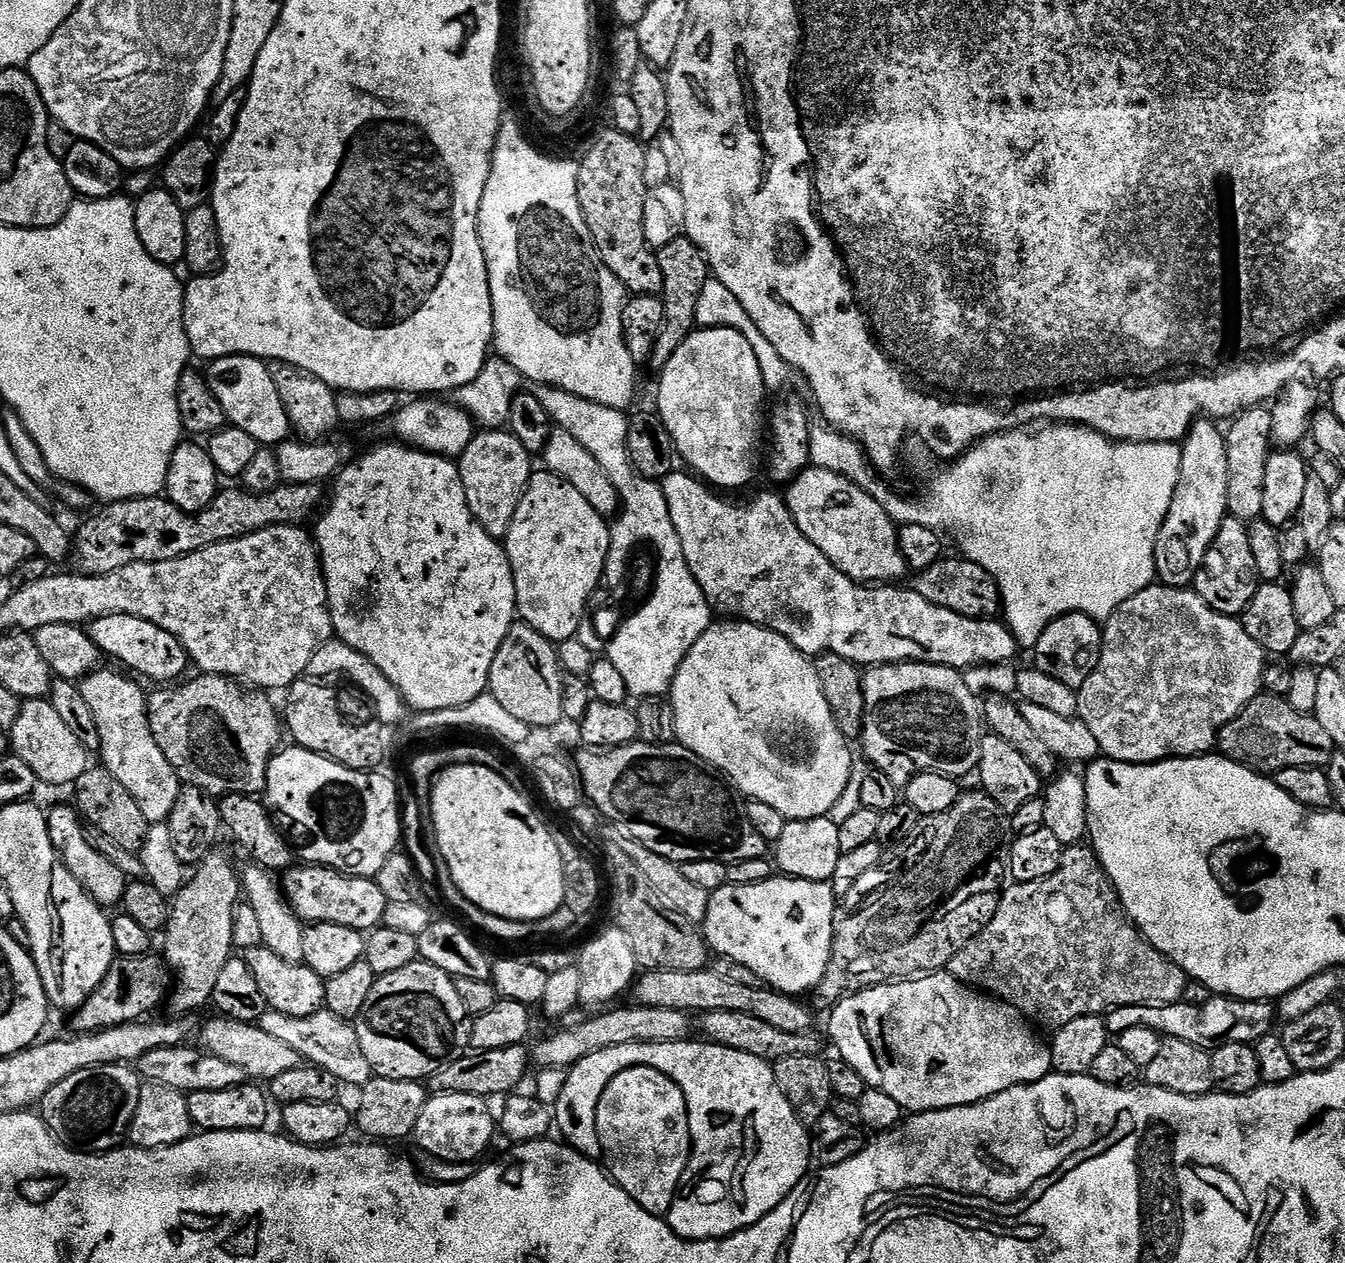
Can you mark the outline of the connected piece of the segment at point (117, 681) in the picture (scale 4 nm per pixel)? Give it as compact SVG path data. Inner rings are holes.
M104 666L79 681L82 698L86 698L86 706L90 706L98 726L98 756L104 759L102 767L110 770L110 774L130 790L148 825L162 824L170 818L182 785L170 762L166 762L166 754L162 754L158 742L154 742L154 734L150 734L146 692L135 684L137 681L131 675L120 672L111 672Z

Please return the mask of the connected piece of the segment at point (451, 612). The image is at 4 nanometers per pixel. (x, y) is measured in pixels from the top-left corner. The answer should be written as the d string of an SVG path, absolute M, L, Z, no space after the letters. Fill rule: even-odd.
M399 442L391 443L370 449L365 456L363 453L340 471L334 480L336 497L329 504L327 501L322 515L315 521L314 539L316 547L320 549L320 564L324 568L328 608L332 611L332 630L335 639L346 642L346 646L354 646L358 654L366 654L366 658L370 658L370 662L374 662L374 666L378 666L378 670L382 670L382 674L386 674L386 678L394 682L409 709L433 712L466 706L487 689L490 666L494 666L494 654L498 654L498 646L502 646L506 634L517 619L514 574L510 570L503 543L486 534L474 514L470 514L466 490L462 490L459 467L449 457L422 452Z

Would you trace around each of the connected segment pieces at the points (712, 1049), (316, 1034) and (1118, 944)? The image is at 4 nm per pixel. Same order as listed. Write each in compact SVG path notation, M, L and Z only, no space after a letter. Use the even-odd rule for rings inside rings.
M689 1038L679 1040L678 1042L646 1042L645 1044L627 1044L626 1046L610 1046L610 1050L598 1050L598 1054L586 1054L586 1058L582 1058L582 1062L578 1062L572 1068L567 1069L568 1077L566 1078L566 1086L562 1086L562 1094L558 1098L558 1102L554 1106L554 1128L558 1133L561 1132L563 1143L573 1148L575 1152L580 1152L583 1156L595 1157L598 1152L598 1141L596 1138L596 1107L602 1098L602 1090L606 1090L606 1086L610 1086L610 1082L622 1070L627 1068L637 1068L638 1066L646 1066L658 1070L662 1074L666 1074L672 1081L680 1087L682 1094L686 1098L686 1106L688 1107L688 1117L690 1118L690 1134L692 1135L692 1156L688 1160L686 1170L680 1179L680 1189L676 1191L674 1202L670 1206L666 1217L670 1227L675 1230L683 1240L720 1240L724 1236L733 1236L735 1232L740 1232L743 1228L754 1226L763 1216L770 1214L778 1207L791 1192L801 1184L809 1175L810 1167L814 1157L812 1155L812 1142L806 1135L806 1126L794 1114L794 1110L786 1102L786 1094L782 1094L782 1090L778 1086L778 1082L772 1073L772 1064L767 1060L759 1060L754 1058L754 1054L742 1054L742 1050L730 1050L721 1044L713 1044L705 1042L703 1039Z
M264 1010L259 1013L258 1023L262 1030L266 1030L266 1034L271 1034L273 1038L278 1038L292 1049L298 1050L300 1057L307 1063L330 1070L330 1074L334 1074L341 1085L362 1086L367 1080L373 1079L372 1067L370 1062L366 1062L366 1054L362 1054L355 1027L330 1011L321 1010L309 1016L294 1018L281 1012Z
M1081 842L1065 847L1064 857L1062 858L1062 866L1054 874L1050 874L1050 878L1039 880L1038 882L1026 882L1025 884L1009 883L1009 888L1003 889L1000 905L994 918L986 926L984 930L976 937L971 938L962 950L954 958L950 959L946 970L956 980L961 980L963 984L969 985L981 993L989 996L995 996L1004 1000L1010 1006L1014 1006L1025 1016L1033 1025L1039 1026L1041 1029L1055 1030L1066 1026L1066 1022L1074 1022L1074 1018L1082 1018L1083 1016L1104 1016L1114 1008L1122 1006L1134 1006L1135 1004L1155 1004L1163 1006L1166 1004L1181 1003L1183 998L1183 990L1189 982L1187 974L1182 970L1182 966L1178 966L1170 958L1166 958L1166 954L1162 954L1143 934L1136 929L1135 924L1128 919L1124 913L1124 907L1120 904L1120 899L1116 893L1116 888L1110 882L1110 878L1104 872L1104 867L1100 865L1100 859L1096 856L1096 851L1087 843Z

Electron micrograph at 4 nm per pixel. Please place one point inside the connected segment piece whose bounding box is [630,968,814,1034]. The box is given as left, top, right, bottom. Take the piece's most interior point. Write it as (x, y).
(693, 991)

